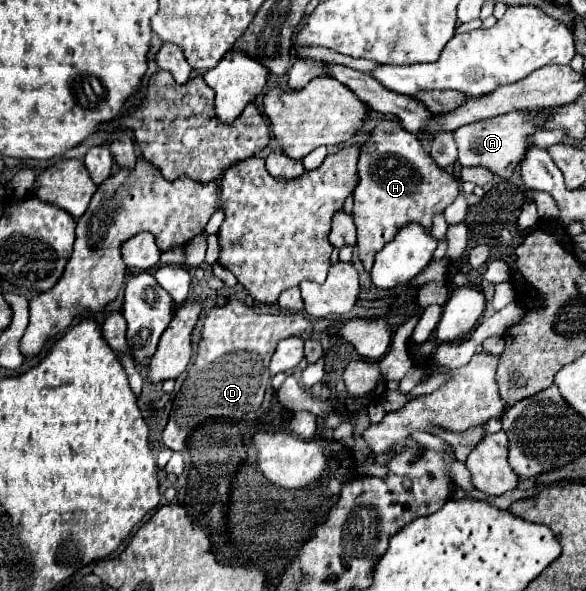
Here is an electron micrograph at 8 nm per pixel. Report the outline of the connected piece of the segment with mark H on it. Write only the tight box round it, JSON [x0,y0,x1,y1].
[352,119,458,271]

